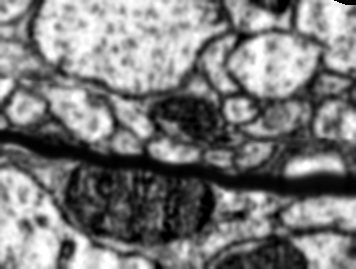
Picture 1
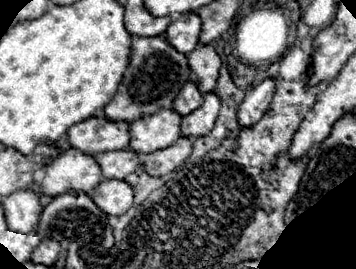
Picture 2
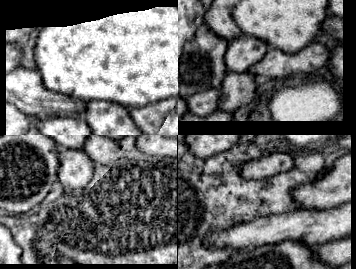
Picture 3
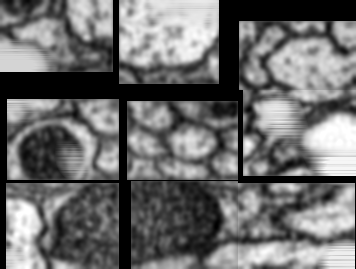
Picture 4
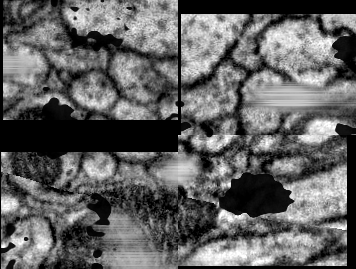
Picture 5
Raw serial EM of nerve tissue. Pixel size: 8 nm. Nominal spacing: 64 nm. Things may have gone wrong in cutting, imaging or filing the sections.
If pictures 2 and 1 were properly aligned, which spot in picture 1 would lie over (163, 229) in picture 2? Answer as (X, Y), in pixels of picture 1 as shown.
(117, 180)

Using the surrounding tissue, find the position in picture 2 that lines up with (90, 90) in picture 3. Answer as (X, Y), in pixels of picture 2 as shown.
(62, 121)

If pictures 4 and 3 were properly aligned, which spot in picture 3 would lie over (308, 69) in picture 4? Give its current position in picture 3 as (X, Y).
(281, 15)

